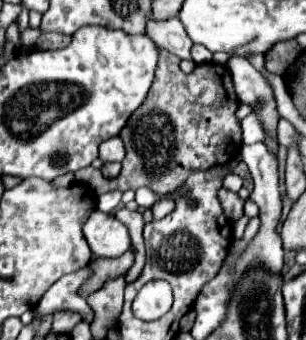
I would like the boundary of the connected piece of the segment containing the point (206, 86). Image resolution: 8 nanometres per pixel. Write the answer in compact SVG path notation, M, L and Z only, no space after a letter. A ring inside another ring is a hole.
M161 50L161 60L155 70L155 82L149 90L149 98L143 106L129 118L125 132L119 134L127 148L127 156L123 160L123 170L115 180L105 180L93 168L85 168L75 172L77 180L89 182L95 194L105 194L109 190L137 190L141 186L151 188L153 192L167 194L181 186L181 178L189 170L207 170L209 166L221 166L231 162L241 148L241 124L235 118L235 110L239 106L237 94L233 90L233 80L229 78L229 70L219 64L197 64L193 74L185 74L179 68L179 58ZM159 114L165 114L167 124L171 126L171 134L165 136L159 130ZM159 146L167 148L167 164L159 170Z

